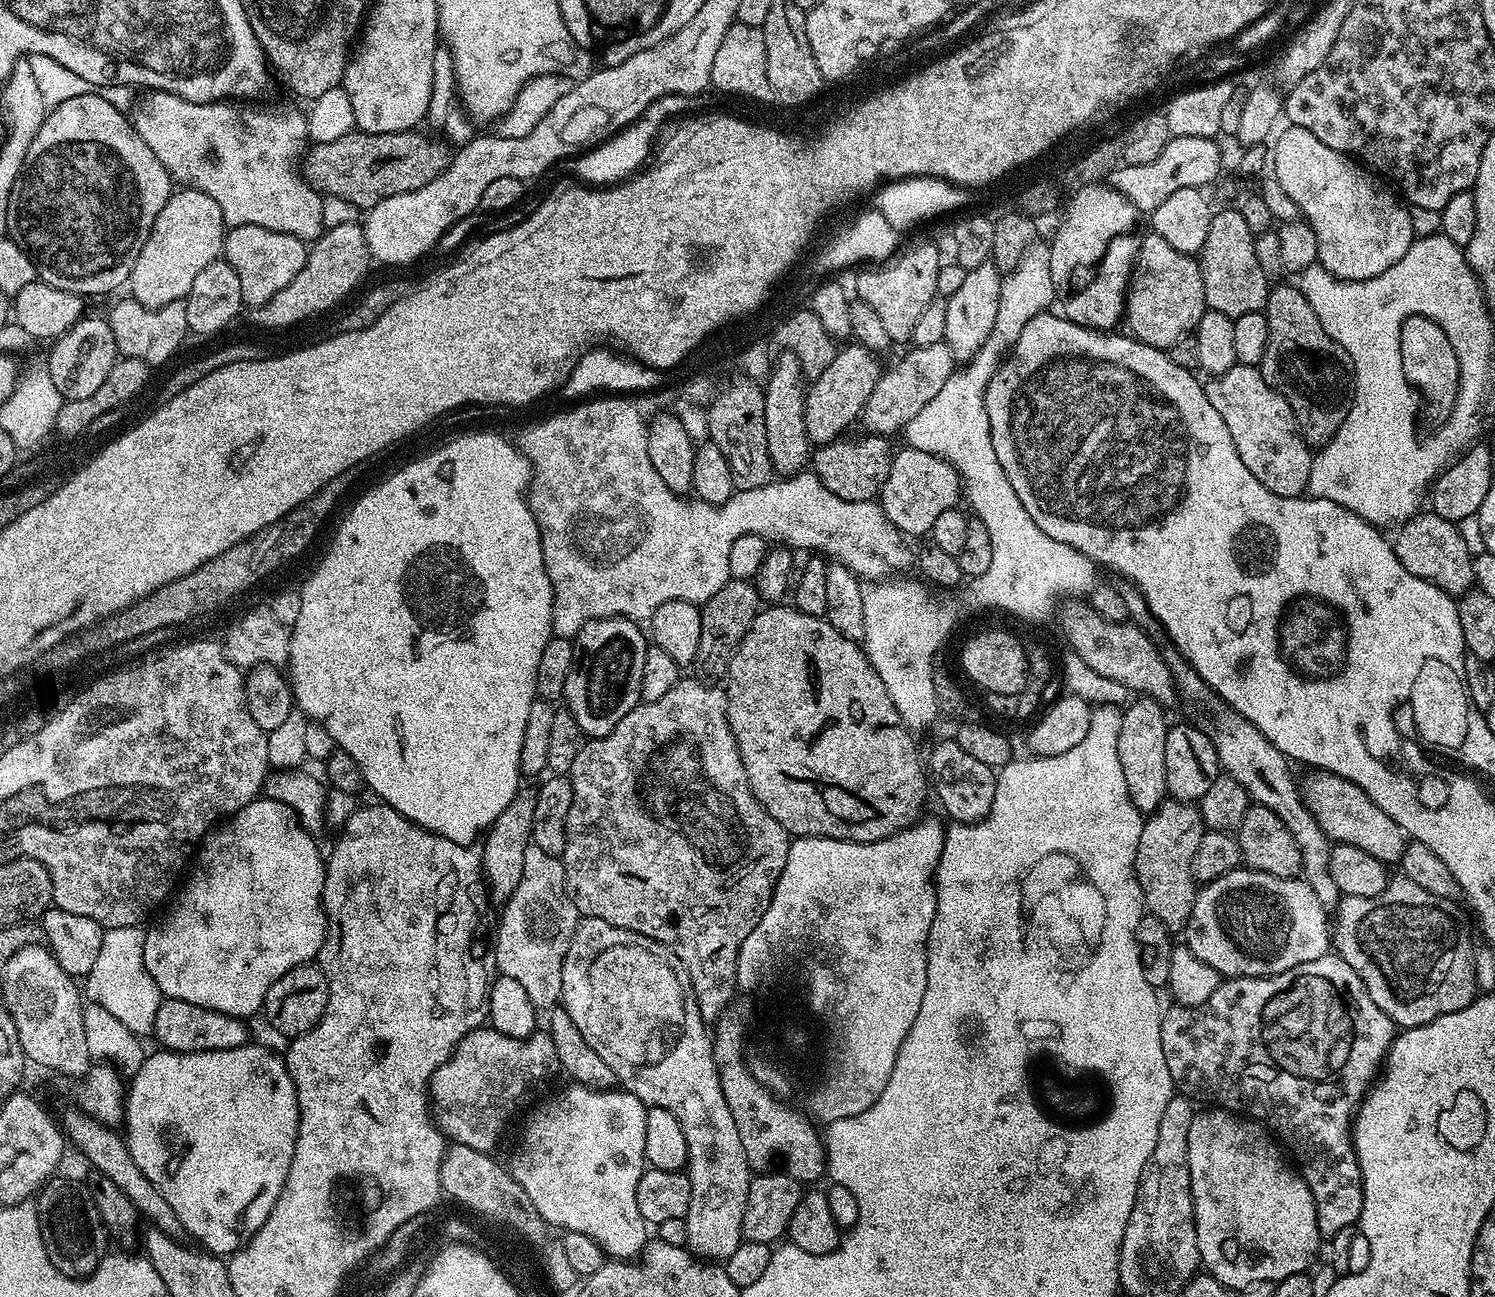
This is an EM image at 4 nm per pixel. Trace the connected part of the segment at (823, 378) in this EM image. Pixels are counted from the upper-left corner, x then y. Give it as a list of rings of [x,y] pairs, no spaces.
[[[848,342],[837,351],[834,362],[807,385],[804,394],[806,434],[813,445],[841,439],[852,423],[861,419],[866,402],[882,375],[877,353],[857,342]]]

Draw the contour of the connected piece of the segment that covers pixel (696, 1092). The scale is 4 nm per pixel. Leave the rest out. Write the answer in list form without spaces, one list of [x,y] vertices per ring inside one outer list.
[[[584,918],[576,925],[576,933],[572,935],[570,946],[566,950],[566,958],[562,966],[562,990],[560,991],[562,1007],[568,1011],[570,1018],[574,1018],[574,1026],[582,1030],[582,1038],[594,1046],[594,1051],[605,1060],[606,1066],[614,1070],[616,1084],[630,1094],[634,1094],[648,1108],[661,1108],[670,1110],[674,1118],[682,1126],[682,1134],[686,1134],[686,1146],[688,1147],[688,1163],[686,1175],[690,1186],[690,1202],[688,1203],[688,1214],[684,1217],[686,1222],[687,1249],[693,1256],[705,1262],[723,1262],[738,1250],[742,1242],[744,1231],[742,1230],[742,1214],[746,1214],[746,1194],[750,1194],[750,1182],[754,1175],[754,1169],[748,1163],[746,1150],[742,1146],[742,1138],[738,1138],[738,1126],[734,1126],[734,1114],[730,1114],[730,1106],[722,1094],[722,1082],[718,1078],[718,1070],[712,1053],[712,1036],[710,1028],[702,1018],[698,1010],[698,1002],[694,998],[692,983],[688,977],[686,966],[682,966],[678,954],[674,954],[662,942],[654,942],[654,938],[646,938],[637,932],[622,930],[610,926],[608,922],[602,922],[602,918]]]

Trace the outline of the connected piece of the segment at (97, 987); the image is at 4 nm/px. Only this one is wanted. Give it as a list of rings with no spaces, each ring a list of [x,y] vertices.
[[[137,926],[130,928],[130,938],[112,938],[112,950],[100,951],[94,961],[94,970],[90,970],[82,984],[91,1003],[114,1014],[114,1017],[139,1038],[147,1037],[151,1033],[162,999],[154,978],[150,978],[144,965],[145,935],[145,929]]]

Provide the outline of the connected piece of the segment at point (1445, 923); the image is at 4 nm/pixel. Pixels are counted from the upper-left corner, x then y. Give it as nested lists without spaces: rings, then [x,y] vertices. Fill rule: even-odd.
[[[1392,878],[1389,879],[1386,890],[1382,890],[1382,894],[1378,894],[1374,898],[1345,896],[1334,909],[1334,923],[1330,928],[1330,944],[1335,955],[1341,956],[1350,966],[1350,970],[1354,970],[1354,974],[1358,974],[1358,978],[1362,978],[1370,998],[1374,998],[1374,1006],[1381,1008],[1392,1019],[1397,1029],[1417,1028],[1423,1024],[1434,1022],[1434,1018],[1442,1018],[1442,1014],[1454,1014],[1454,1010],[1462,1010],[1466,1006],[1470,1006],[1470,1002],[1475,1000],[1478,995],[1476,975],[1474,974],[1472,928],[1468,925],[1468,920],[1458,905],[1456,900],[1439,900],[1434,894],[1430,894],[1430,890],[1422,890],[1422,886],[1417,886],[1414,881]]]

